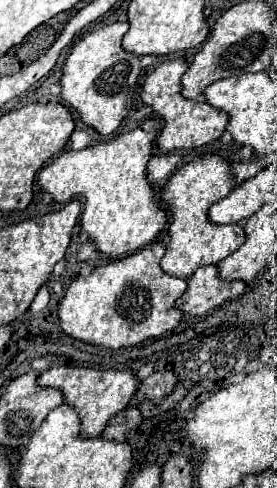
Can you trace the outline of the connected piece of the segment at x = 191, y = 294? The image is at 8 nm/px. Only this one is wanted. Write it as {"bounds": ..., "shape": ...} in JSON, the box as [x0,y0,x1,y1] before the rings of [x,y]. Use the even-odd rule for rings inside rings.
{"bounds":[175,264,247,316],"shape":[[[215,264],[193,272],[193,276],[187,278],[187,284],[185,294],[175,302],[175,306],[191,316],[205,316],[223,302],[239,298],[247,286],[243,280],[221,280]]]}

